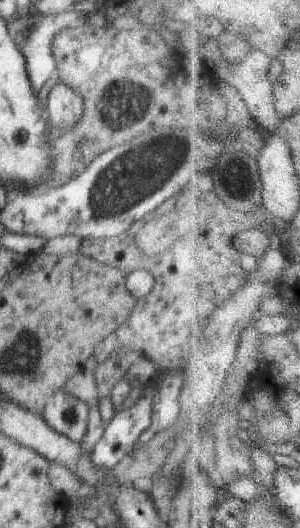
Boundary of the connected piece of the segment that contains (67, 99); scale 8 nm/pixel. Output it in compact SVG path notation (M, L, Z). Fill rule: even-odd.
M57 80L46 96L50 127L70 130L81 120L84 101L64 81Z

